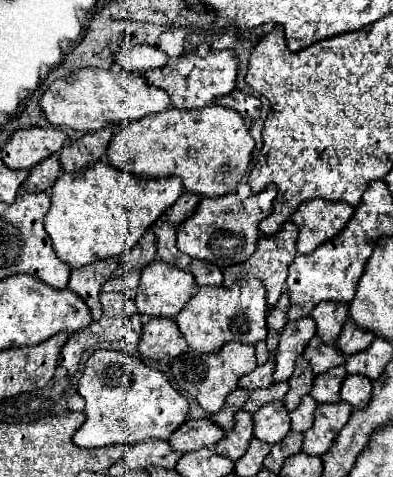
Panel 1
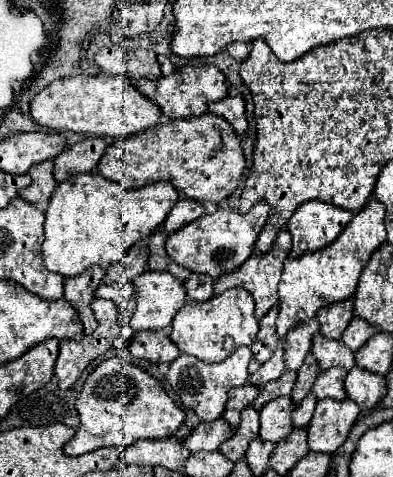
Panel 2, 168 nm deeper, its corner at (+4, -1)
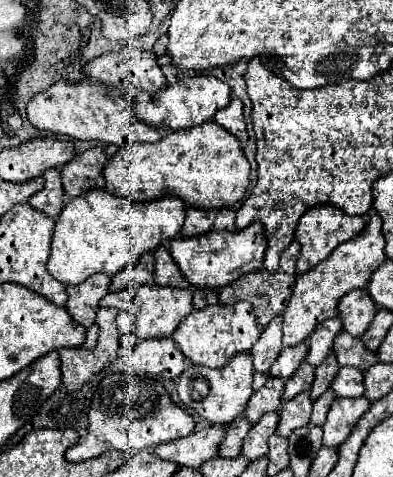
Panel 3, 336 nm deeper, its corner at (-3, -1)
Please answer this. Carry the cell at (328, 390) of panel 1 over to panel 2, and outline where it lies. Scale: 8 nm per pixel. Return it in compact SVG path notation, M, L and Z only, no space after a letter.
M332 367L328 371L322 371L320 377L316 379L316 385L312 387L312 393L316 393L316 399L346 399L346 391L344 391L344 377L346 377L346 369L340 367Z

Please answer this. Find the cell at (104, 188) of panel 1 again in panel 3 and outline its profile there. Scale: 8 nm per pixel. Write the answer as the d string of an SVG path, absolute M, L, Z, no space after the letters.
M87 189L79 197L69 199L57 217L49 273L65 285L77 285L93 273L115 275L127 265L139 261L145 251L155 251L163 241L173 239L185 219L185 201L179 197L159 197L149 203L127 201L105 189Z

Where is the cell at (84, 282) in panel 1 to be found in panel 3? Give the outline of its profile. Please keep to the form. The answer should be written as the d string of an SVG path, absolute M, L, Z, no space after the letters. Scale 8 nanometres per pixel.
M95 273L87 281L67 287L69 299L67 299L65 307L71 313L71 317L87 329L85 347L89 347L89 349L97 345L99 327L95 323L95 313L99 309L99 299L109 289L109 283L111 283L111 279L105 273Z

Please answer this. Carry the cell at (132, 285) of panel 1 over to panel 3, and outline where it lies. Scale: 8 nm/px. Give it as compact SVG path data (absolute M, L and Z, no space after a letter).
M121 289L117 293L107 293L101 301L99 301L99 307L117 307L119 311L127 309L129 301L135 297L135 289Z

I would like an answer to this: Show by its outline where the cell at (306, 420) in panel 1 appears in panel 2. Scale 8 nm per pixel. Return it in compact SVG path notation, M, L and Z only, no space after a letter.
M308 393L308 397L304 397L304 401L296 407L294 411L294 427L306 427L314 415L314 409L316 409L316 397L314 393Z

